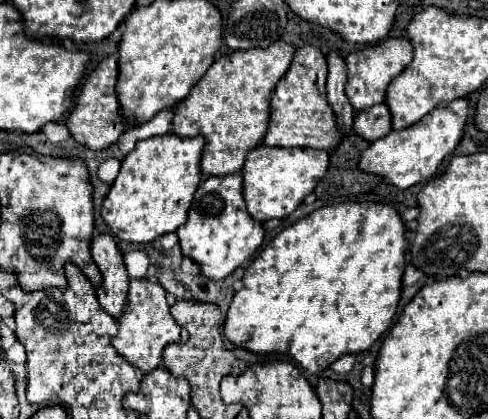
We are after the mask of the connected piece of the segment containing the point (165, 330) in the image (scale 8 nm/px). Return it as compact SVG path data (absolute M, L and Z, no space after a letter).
M132 280L128 292L128 308L118 320L118 334L112 338L114 350L136 370L148 374L162 364L162 350L172 342L186 342L188 332L176 324L170 314L166 292L160 284L148 284L146 280Z

